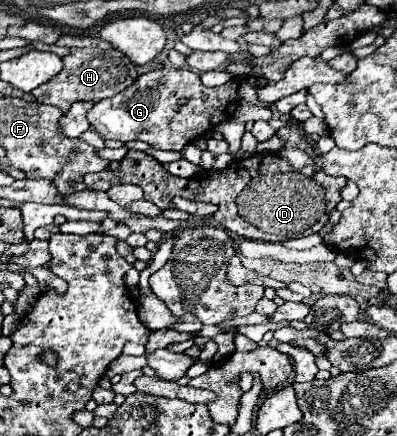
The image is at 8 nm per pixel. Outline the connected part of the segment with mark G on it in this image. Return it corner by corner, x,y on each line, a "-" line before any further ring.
162,68
160,80
164,80
164,88
126,88
112,98
96,102
88,110
88,120
100,138
120,142
142,140
156,150
182,150
188,142
204,136
208,128
232,118
234,108
238,106
236,80
216,88
206,88
196,72
184,68

